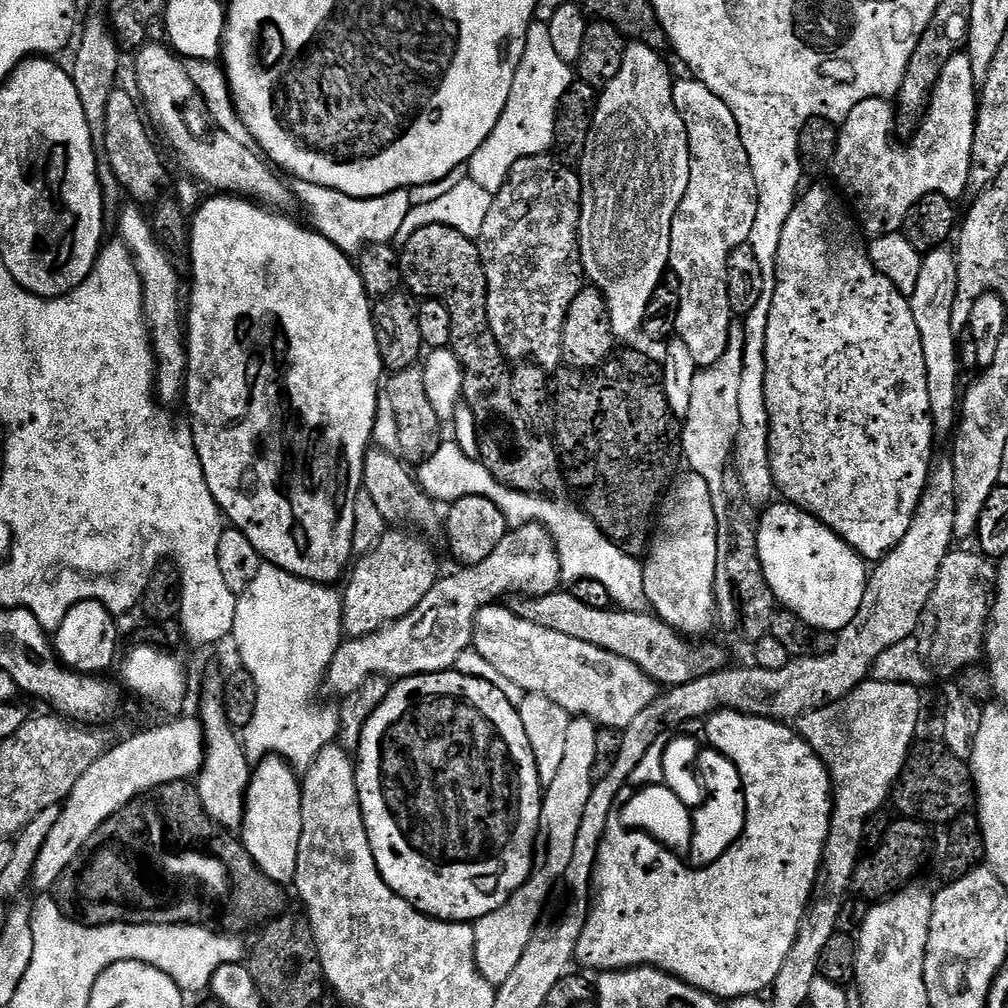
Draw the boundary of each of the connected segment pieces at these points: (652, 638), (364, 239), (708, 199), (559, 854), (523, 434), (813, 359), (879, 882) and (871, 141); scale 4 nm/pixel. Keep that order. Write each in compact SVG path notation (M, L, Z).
M557 590L548 595L513 597L508 606L524 621L557 630L570 638L588 642L634 662L657 685L669 688L686 685L700 677L727 667L726 652L716 644L693 642L681 636L659 616L650 612L632 612L621 608L592 608L574 598L571 591Z
M296 180L294 196L298 204L312 214L311 223L316 231L338 246L338 250L349 254L359 254L367 244L392 244L398 230L402 230L402 222L406 222L406 214L410 214L414 206L413 193L407 188L399 188L385 196L358 197L342 194L342 190L330 186Z
M695 78L687 79L688 80L677 79L672 85L674 106L684 115L684 125L688 131L690 182L686 186L686 194L678 206L678 210L674 214L674 222L672 223L672 229L670 230L670 258L668 259L668 262L671 272L680 279L680 305L678 306L675 335L682 342L686 342L686 347L690 349L690 354L694 358L697 369L702 369L714 366L714 362L718 362L718 358L722 358L722 354L726 354L728 335L730 334L730 330L734 323L730 298L728 297L728 259L733 250L748 242L748 239L750 238L750 230L754 230L754 218L758 215L758 186L754 182L754 170L750 170L750 158L746 154L746 146L742 146L742 138L740 137L740 131L738 130L738 122L734 118L734 114L730 114L730 106L726 106L726 102L722 102L722 98L717 96L717 94L712 93L700 80Z
M586 716L573 718L570 730L566 730L566 751L558 774L554 782L550 782L542 792L542 851L535 857L532 872L528 875L527 882L505 904L472 924L476 969L482 974L482 978L489 980L493 986L506 982L506 978L510 978L511 972L514 971L514 966L518 966L518 961L522 958L526 946L530 946L530 938L536 932L565 874L569 858L574 852L574 841L578 838L578 825L582 822L583 812L586 811L586 802L590 802L594 762L599 750L598 725Z
M431 224L422 226L422 230L414 230L410 238L403 241L400 253L400 274L402 284L411 295L425 300L441 300L450 310L450 330L452 331L452 353L464 371L463 403L474 414L478 446L480 447L479 459L498 478L500 484L510 486L519 492L534 492L537 494L556 494L562 488L562 456L551 439L543 440L543 435L537 434L526 423L522 409L516 405L510 394L510 368L506 363L504 351L498 346L494 334L490 330L490 322L486 314L486 274L484 263L480 257L477 241L466 234L458 234L450 226Z
M816 184L813 188L808 188L799 193L796 205L790 210L790 218L786 218L786 226L782 230L782 242L778 246L778 258L776 259L776 289L770 294L772 305L768 311L768 321L766 322L766 410L768 411L768 450L770 452L770 466L772 467L772 482L777 493L780 492L785 501L789 504L796 505L797 508L804 512L817 516L821 522L830 530L834 530L842 539L855 550L859 556L863 556L865 561L878 562L902 538L906 538L906 532L911 528L911 520L916 514L916 507L919 506L919 500L927 486L929 471L933 467L934 458L932 458L932 440L934 441L934 429L932 426L932 411L930 410L930 390L926 382L926 358L922 354L922 338L918 334L918 322L914 322L914 314L909 297L903 296L894 285L890 278L886 278L880 272L876 271L868 256L865 237L854 219L853 213L846 207L845 201L831 187L823 188L822 185Z
M896 818L896 821L888 828L888 833L884 836L884 841L877 846L876 852L872 852L865 855L858 862L858 866L854 870L854 876L852 878L851 891L856 892L860 896L865 896L868 902L879 902L886 900L888 897L894 895L895 892L899 892L901 888L907 888L913 883L912 875L919 870L924 864L924 859L929 859L930 856L930 844L928 848L928 832L930 832L929 825L925 824L923 820L919 818Z
M961 50L944 61L942 74L938 78L936 89L932 91L932 99L928 102L928 110L909 139L913 140L905 148L896 148L895 142L892 141L894 108L888 104L891 103L887 99L877 98L858 102L858 106L850 110L850 114L839 125L836 153L830 165L830 173L832 172L833 178L836 179L835 187L850 205L863 235L868 238L900 232L904 227L904 214L910 210L910 206L914 206L914 202L918 202L924 196L937 192L947 200L956 202L959 201L960 195L968 192L978 107L978 81L974 78L972 59L967 51Z

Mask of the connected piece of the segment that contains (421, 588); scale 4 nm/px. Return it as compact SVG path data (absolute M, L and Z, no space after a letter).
M388 530L376 548L355 561L347 577L348 585L342 588L345 637L365 636L401 620L422 602L422 598L426 598L426 594L430 594L437 580L441 579L442 571L427 543L431 544L415 531Z

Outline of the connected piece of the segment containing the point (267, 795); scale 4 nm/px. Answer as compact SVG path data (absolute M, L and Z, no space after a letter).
M265 756L253 767L252 780L244 799L244 823L242 843L250 858L266 873L275 884L291 885L298 870L298 842L302 838L302 780L297 769L293 768L283 756Z

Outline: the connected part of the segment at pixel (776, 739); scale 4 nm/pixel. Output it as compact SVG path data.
M724 710L719 713L720 728L712 728L708 732L707 743L711 747L722 750L722 754L732 756L740 764L740 772L748 776L748 784L752 784L752 820L748 820L748 832L744 835L744 841L735 844L732 852L724 856L724 860L718 860L716 868L708 868L708 872L684 872L672 856L668 856L668 848L660 848L660 844L652 844L644 832L628 832L628 824L620 820L620 808L614 805L610 810L610 822L606 822L606 834L600 843L600 849L596 855L596 870L594 873L594 891L590 896L590 907L584 922L578 942L576 943L575 959L580 960L588 968L596 968L597 973L618 972L621 968L657 968L676 976L679 980L685 980L690 986L694 986L703 992L719 998L724 1002L737 1000L740 996L755 996L764 994L771 989L773 982L778 978L778 970L782 970L782 962L790 954L794 942L798 938L800 924L804 921L805 911L811 901L812 891L816 885L816 875L822 862L822 854L826 846L826 838L830 830L830 818L832 817L832 779L827 766L818 758L818 754L800 736L795 727L779 720L771 720L765 716L747 716L745 712Z

